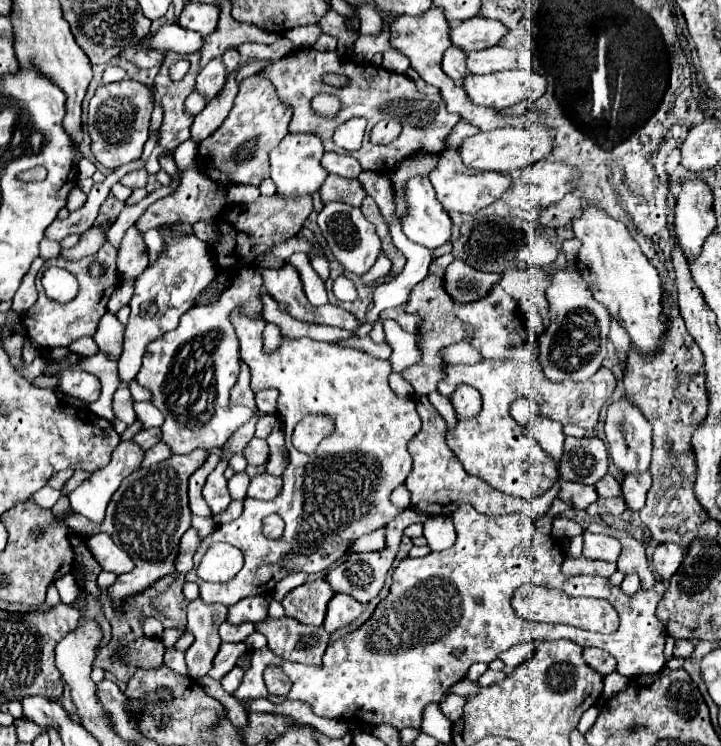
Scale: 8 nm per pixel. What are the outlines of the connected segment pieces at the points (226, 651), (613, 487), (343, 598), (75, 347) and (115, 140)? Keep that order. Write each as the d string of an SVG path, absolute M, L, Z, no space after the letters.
M238 642L238 644L222 644L214 662L212 662L212 670L210 670L210 678L214 680L220 680L224 674L228 674L234 666L236 666L236 660L246 654L246 644L244 642Z
M606 474L602 480L596 482L596 492L598 492L600 498L620 496L620 484L616 482L616 478L612 474Z
M336 592L332 600L328 602L328 614L324 618L324 630L334 632L342 626L348 626L352 620L356 620L362 612L362 604L356 602L350 594Z
M83 336L82 338L76 340L76 342L72 343L69 348L72 352L83 356L93 356L99 351L94 339L88 336Z
M120 80L96 88L88 106L88 134L92 138L92 152L100 164L116 170L142 156L150 128L150 90L134 80Z

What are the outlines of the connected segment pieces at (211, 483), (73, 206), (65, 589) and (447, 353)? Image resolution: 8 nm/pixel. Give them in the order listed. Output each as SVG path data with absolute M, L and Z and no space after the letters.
M216 468L216 470L208 476L206 486L204 486L204 490L202 490L202 496L204 496L204 500L208 502L208 506L210 506L210 510L212 510L212 516L224 512L224 510L230 506L230 502L232 502L232 496L230 496L230 492L228 492L228 486L226 486L226 480L224 480L222 474L224 474L222 468Z
M74 186L72 194L68 194L68 204L66 204L66 208L68 208L70 212L74 212L74 210L82 208L84 204L86 204L86 194L84 194L78 186Z
M66 574L66 576L58 578L58 580L54 582L54 586L58 588L60 598L62 598L62 602L64 602L64 604L74 604L74 602L76 602L76 598L80 596L80 588L78 588L76 578L74 578L72 574Z
M458 342L450 348L446 348L442 354L448 364L476 364L476 362L484 360L482 354L470 342Z

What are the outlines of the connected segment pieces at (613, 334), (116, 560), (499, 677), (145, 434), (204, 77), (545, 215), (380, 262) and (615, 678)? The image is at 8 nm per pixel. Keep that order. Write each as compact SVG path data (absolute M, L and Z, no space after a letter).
M612 318L612 322L610 322L610 340L612 340L614 346L616 346L616 352L618 352L620 362L624 362L626 356L628 356L628 344L630 344L630 338L628 338L628 332L622 330L620 322L616 322L614 318Z
M108 534L92 536L88 540L88 548L92 550L92 556L102 566L102 570L106 570L106 572L124 574L124 572L130 572L134 566L130 556L124 550L120 550Z
M488 670L488 672L484 672L484 674L478 678L478 684L480 684L480 686L492 686L492 684L502 682L504 678L506 678L506 674L504 674L504 672L494 672L494 670Z
M148 428L148 430L142 430L134 436L134 442L140 444L144 450L152 448L154 444L160 442L160 428Z
M214 58L212 62L208 62L202 68L202 72L198 74L196 90L198 90L198 94L204 96L206 104L222 90L224 76L226 76L226 68L224 68L224 62L220 58Z
M566 194L560 202L544 208L540 212L540 222L544 226L568 226L574 218L580 216L580 208L582 208L582 200L576 194Z
M380 254L378 260L376 260L376 264L362 276L362 282L364 282L366 286L370 286L374 280L378 280L378 278L384 276L384 274L388 274L388 258L386 258L384 254Z
M612 672L612 674L604 676L604 692L602 692L602 698L604 698L604 700L612 698L614 694L622 692L622 690L626 688L626 684L628 684L628 678L624 678L624 676L618 674L618 672Z

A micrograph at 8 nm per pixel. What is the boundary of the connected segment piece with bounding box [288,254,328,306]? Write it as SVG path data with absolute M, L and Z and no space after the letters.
M292 254L288 262L290 262L292 266L296 266L300 278L302 278L304 292L306 292L310 304L312 304L312 306L324 306L324 304L328 304L326 286L324 286L324 282L322 282L322 278L316 274L316 270L312 268L312 264L308 262L308 256L306 256L306 254Z

